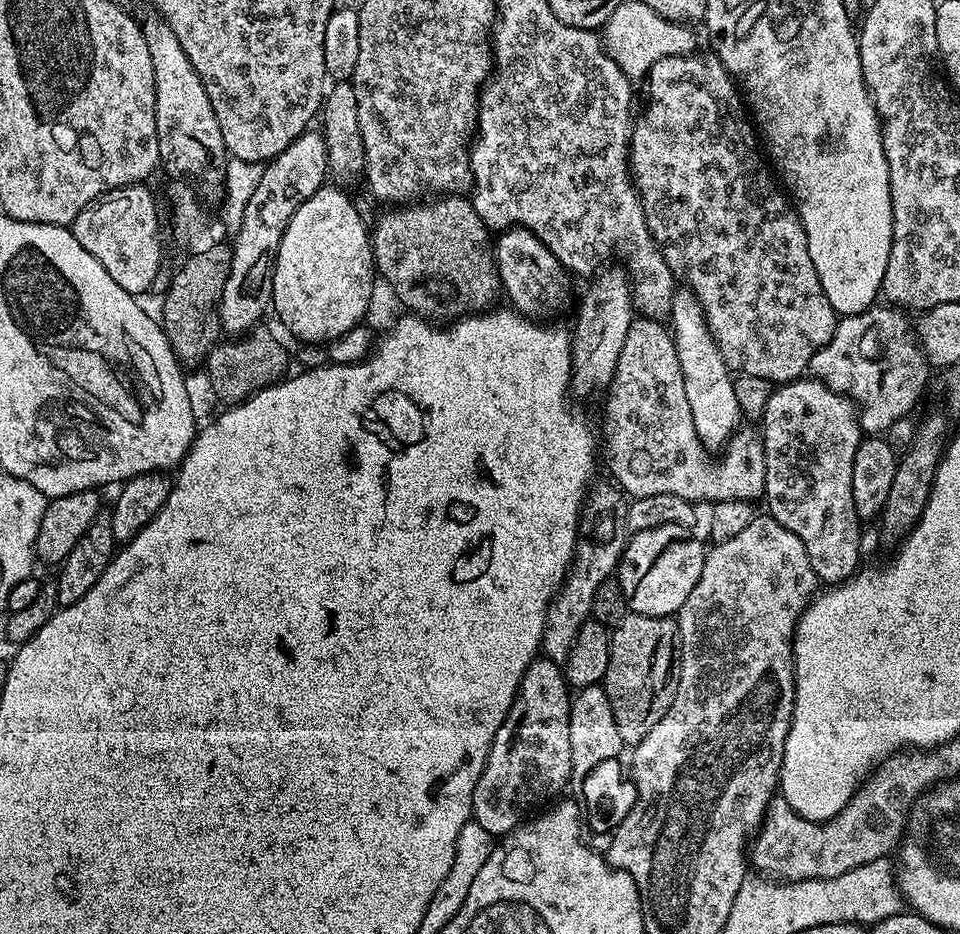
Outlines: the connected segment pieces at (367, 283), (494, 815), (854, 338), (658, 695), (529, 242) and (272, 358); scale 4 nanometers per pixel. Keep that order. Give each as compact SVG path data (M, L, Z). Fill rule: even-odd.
M325 186L298 206L282 234L272 266L271 307L274 312L276 308L277 318L308 344L323 345L357 327L372 300L370 232L344 192Z
M547 658L533 660L522 674L516 697L502 726L498 726L498 734L494 734L486 766L474 786L472 819L493 838L503 838L520 827L537 809L559 797L568 780L573 779L571 709L570 685L564 678L563 667Z
M872 306L865 312L841 315L836 329L826 346L814 354L810 372L815 379L823 382L830 390L842 396L851 397L858 409L861 429L868 434L884 434L898 421L909 415L928 382L930 365L910 327L903 311L896 306Z
M624 614L614 624L610 632L610 643L608 645L608 665L606 666L606 674L602 681L602 687L606 698L610 698L610 710L614 710L614 723L618 725L618 734L622 734L625 745L634 746L638 742L642 742L642 738L646 738L646 734L650 734L650 730L654 730L654 726L658 726L658 722L662 718L662 714L666 714L666 710L672 701L672 695L676 693L676 678L678 671L678 633L676 630L675 619L666 616L637 616L635 614Z
M513 226L503 229L497 236L500 237L497 240L495 237L492 244L492 259L496 262L496 273L500 279L503 295L506 294L512 299L511 307L529 318L543 317L540 315L547 308L558 307L568 296L568 279L570 279L569 273L558 262L558 258L554 258L554 254L550 254L547 246L529 228Z
M257 326L235 338L228 338L228 341L225 339L208 353L206 371L217 401L228 406L240 404L250 399L255 392L277 383L289 371L287 350L280 345L279 338L264 327Z

